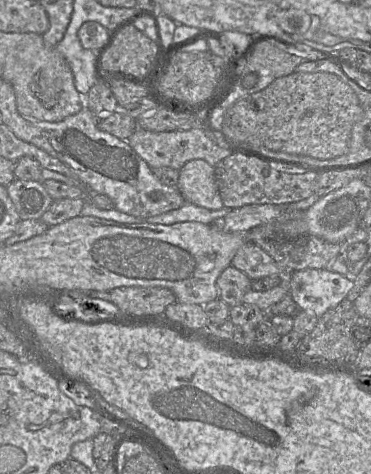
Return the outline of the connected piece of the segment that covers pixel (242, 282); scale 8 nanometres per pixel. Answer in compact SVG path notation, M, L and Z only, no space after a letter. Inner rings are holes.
M230 265L218 277L217 287L219 298L232 308L243 303L243 296L252 289L252 279Z

